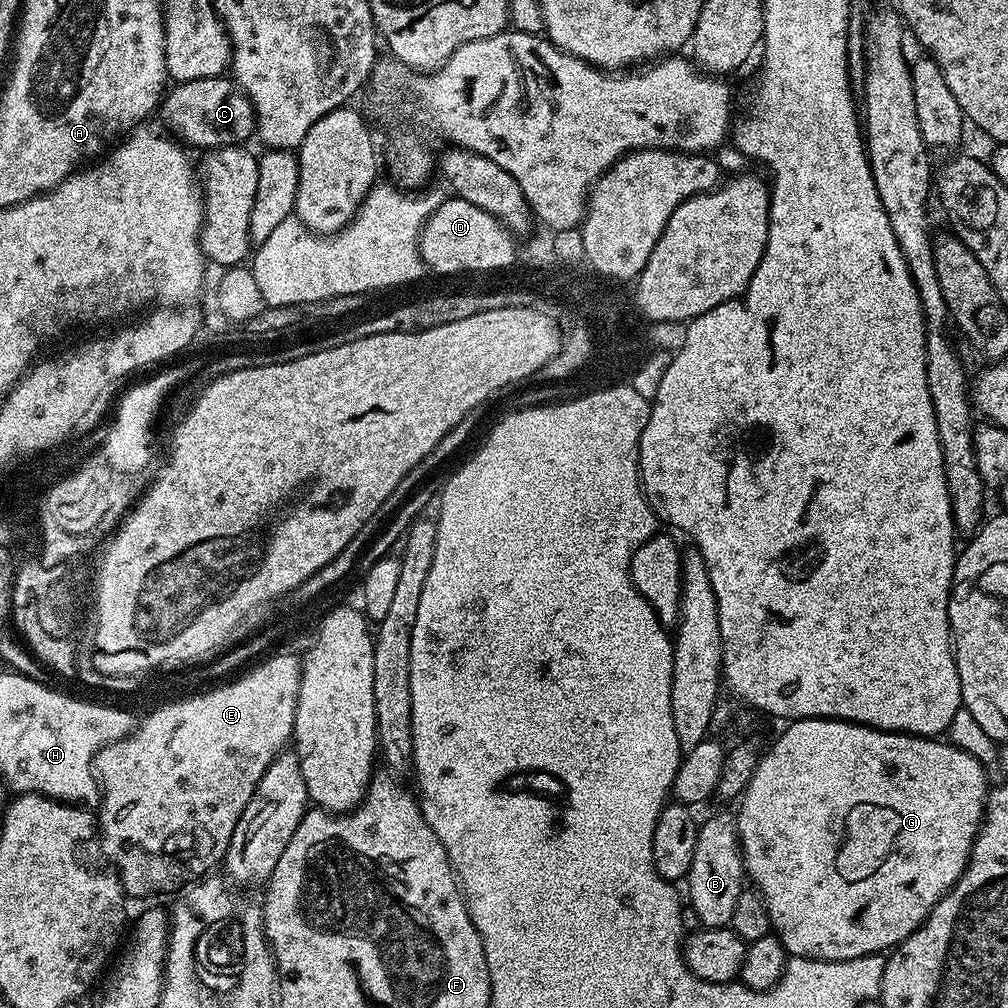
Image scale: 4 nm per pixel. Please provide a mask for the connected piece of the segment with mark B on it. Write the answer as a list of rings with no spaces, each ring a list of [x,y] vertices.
[[[731,815],[729,816],[712,816],[708,821],[701,823],[696,829],[696,845],[694,846],[694,858],[690,862],[690,870],[686,877],[686,885],[688,884],[688,896],[686,892],[686,900],[692,903],[692,912],[701,921],[699,922],[705,928],[723,928],[730,925],[730,914],[734,914],[734,902],[738,902],[738,894],[745,887],[746,873],[744,871],[744,857],[740,851],[740,838],[736,831],[736,821]]]

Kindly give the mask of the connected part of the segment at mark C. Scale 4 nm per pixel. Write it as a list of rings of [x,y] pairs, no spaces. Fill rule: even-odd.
[[[227,75],[198,78],[185,84],[177,83],[163,97],[158,116],[164,119],[163,127],[169,133],[177,137],[184,136],[180,138],[185,145],[193,144],[196,148],[204,148],[203,150],[243,145],[248,142],[244,140],[253,139],[256,130],[256,112],[248,101],[248,95]]]

